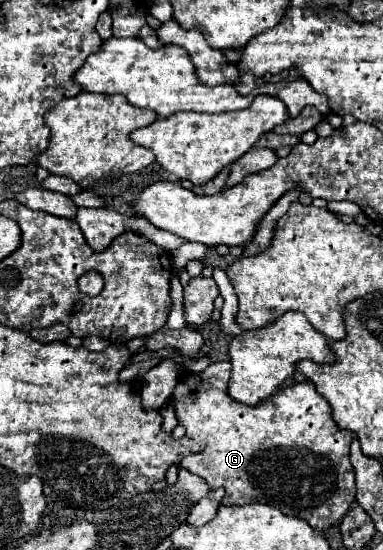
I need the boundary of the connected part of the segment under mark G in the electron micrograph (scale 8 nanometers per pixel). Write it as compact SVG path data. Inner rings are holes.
M297 382L295 386L275 392L257 406L241 404L229 398L227 390L219 390L219 386L213 390L213 384L203 384L201 388L179 384L171 398L179 424L187 428L187 438L205 442L203 452L185 456L179 466L205 478L205 482L213 488L223 486L223 504L243 506L261 502L277 506L287 516L307 520L309 526L317 530L327 530L345 516L351 502L355 500L355 480L349 462L349 444L353 440L353 432L341 430L335 424L329 402L315 390L313 382Z

